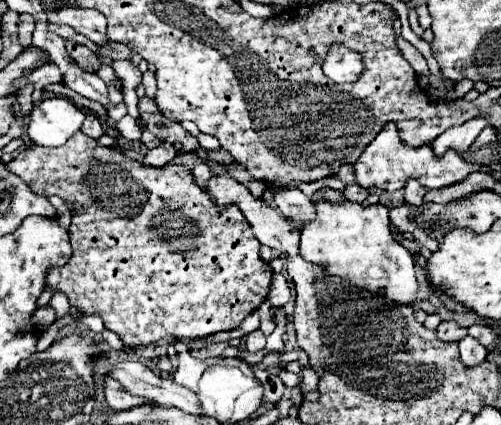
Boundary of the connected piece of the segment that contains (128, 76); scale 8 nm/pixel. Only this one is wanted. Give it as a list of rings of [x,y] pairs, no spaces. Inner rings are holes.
[[[116,60],[116,62],[112,62],[112,68],[116,70],[116,76],[122,80],[122,96],[124,96],[124,104],[128,108],[128,114],[138,118],[136,86],[142,80],[142,72],[130,60]]]

